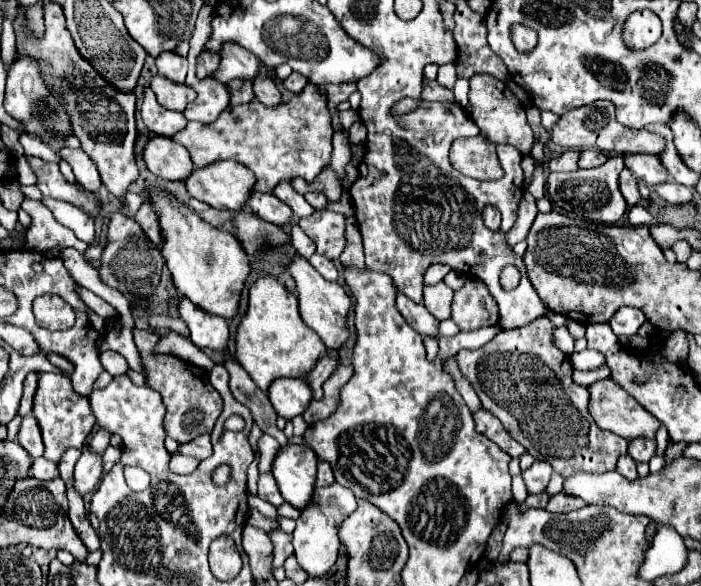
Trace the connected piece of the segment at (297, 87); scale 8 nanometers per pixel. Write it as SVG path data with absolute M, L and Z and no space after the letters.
M292 72L286 80L282 80L282 84L284 84L284 88L286 88L286 90L290 90L290 92L298 94L298 92L308 84L308 78L304 78L304 76L302 76L302 74L298 74L298 72Z

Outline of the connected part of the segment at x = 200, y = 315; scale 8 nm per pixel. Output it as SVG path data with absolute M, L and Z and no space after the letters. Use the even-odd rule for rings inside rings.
M186 298L178 300L178 314L186 322L190 330L190 340L198 348L212 348L212 350L224 350L228 342L228 322L222 316L214 316L208 312L202 312L196 304L192 304Z

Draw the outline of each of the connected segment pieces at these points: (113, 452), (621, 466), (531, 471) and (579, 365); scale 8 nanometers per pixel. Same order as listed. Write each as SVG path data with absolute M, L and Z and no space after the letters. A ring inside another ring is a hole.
M111 445L105 450L102 458L103 458L103 473L108 473L112 466L118 462L121 458L121 450L119 448L115 448Z
M626 454L626 456L620 456L618 464L616 464L616 470L626 476L626 478L638 478L638 472L636 471L636 462Z
M536 460L528 470L522 472L522 478L524 478L524 482L526 482L528 492L530 492L530 494L544 492L546 486L548 486L550 474L552 474L552 466L550 466L548 462Z
M584 350L584 352L574 352L570 356L570 362L576 370L582 370L582 372L588 372L588 370L596 370L600 368L602 364L606 364L606 358L600 354L600 352L594 352L594 350Z

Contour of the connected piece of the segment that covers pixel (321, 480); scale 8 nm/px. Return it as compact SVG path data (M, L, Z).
M318 462L318 472L316 472L316 486L328 486L334 482L334 476L332 476L332 468L330 464L326 462Z

